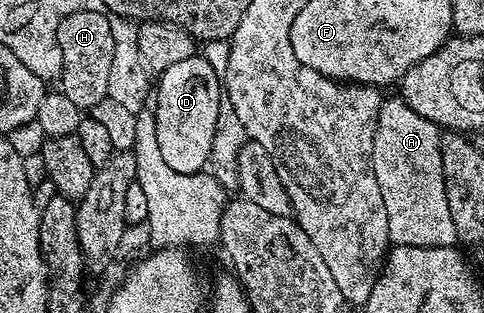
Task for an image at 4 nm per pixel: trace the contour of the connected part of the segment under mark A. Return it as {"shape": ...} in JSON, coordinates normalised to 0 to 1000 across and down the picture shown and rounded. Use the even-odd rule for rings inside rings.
{"shape":[[[824,310],[798,313],[779,377],[779,409],[771,441],[771,550],[791,617],[791,655],[800,668],[800,706],[810,760],[841,770],[847,789],[934,789],[944,776],[940,706],[932,706],[932,668],[915,578],[911,524],[911,431],[903,396],[866,374]]]}

